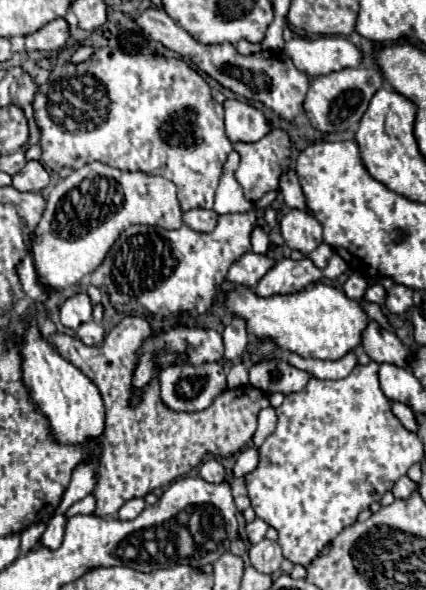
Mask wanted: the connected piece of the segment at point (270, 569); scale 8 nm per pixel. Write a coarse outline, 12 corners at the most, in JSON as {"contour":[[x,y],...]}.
{"contour":[[262,540],[250,548],[250,562],[258,572],[280,570],[278,542]]}

